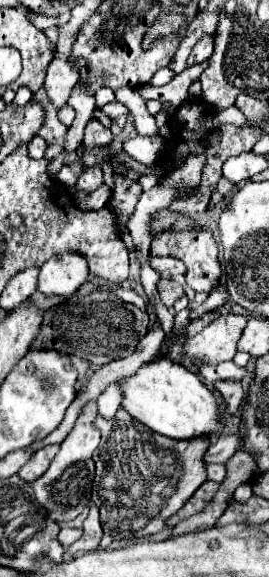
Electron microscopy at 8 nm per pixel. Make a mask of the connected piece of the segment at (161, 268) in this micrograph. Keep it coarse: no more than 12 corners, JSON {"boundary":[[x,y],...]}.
{"boundary":[[149,257],[149,263],[161,278],[186,274],[180,260]]}

